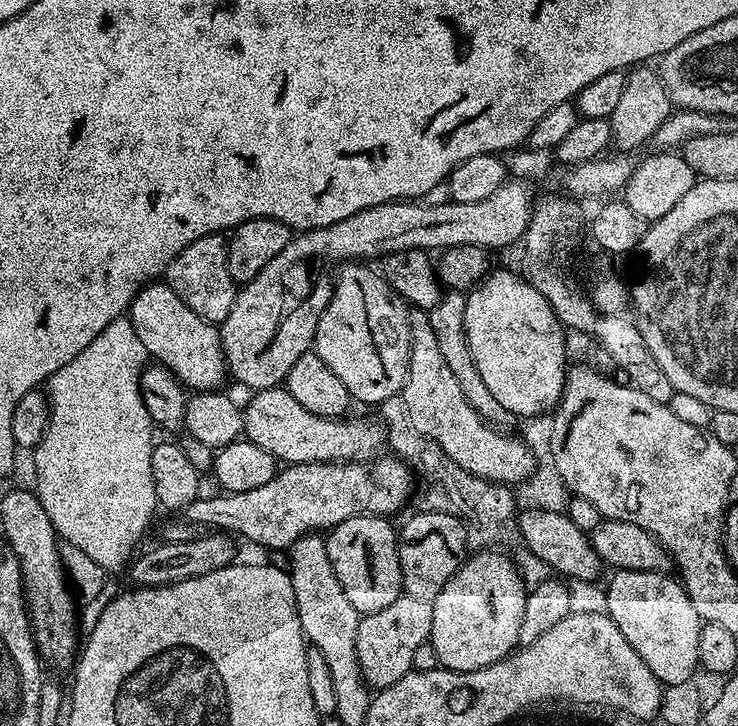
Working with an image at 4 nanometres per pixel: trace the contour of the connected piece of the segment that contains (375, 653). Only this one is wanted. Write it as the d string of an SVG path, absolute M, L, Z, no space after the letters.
M402 594L386 610L361 615L358 626L358 662L369 689L379 690L394 686L398 678L412 671L418 646L429 643L434 614L429 601Z

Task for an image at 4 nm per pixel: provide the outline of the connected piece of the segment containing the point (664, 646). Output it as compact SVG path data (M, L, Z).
M642 570L617 571L616 576L606 584L608 593L608 616L622 630L622 638L638 650L638 658L650 666L650 670L660 680L661 685L681 684L695 677L698 672L698 634L702 623L698 610L694 610L694 602L686 594L683 584L675 575L668 576L664 572L643 572Z

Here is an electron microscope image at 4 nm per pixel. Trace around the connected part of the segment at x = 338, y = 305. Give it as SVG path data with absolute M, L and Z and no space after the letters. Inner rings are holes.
M348 262L335 273L332 297L322 318L318 318L314 351L318 358L322 358L322 362L326 362L326 366L330 366L330 370L334 370L334 374L338 374L342 386L346 386L353 401L380 404L391 396L401 395L412 345L412 328L408 325L408 314L405 301L392 291L383 275L377 269L375 272L367 263Z

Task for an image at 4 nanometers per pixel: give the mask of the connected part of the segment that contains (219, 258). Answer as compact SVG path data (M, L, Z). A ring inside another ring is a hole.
M217 234L190 242L190 246L186 246L186 250L182 250L182 254L178 254L174 262L170 262L166 282L170 290L174 290L174 294L178 294L178 298L182 298L182 302L186 302L186 306L190 306L194 314L198 314L198 318L217 326L223 324L226 314L230 314L234 306L238 291L237 282L230 278L228 269L227 239Z

